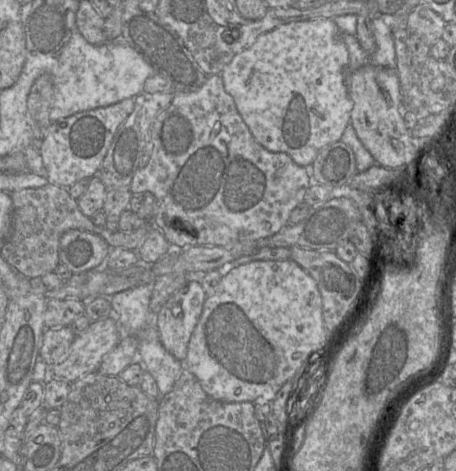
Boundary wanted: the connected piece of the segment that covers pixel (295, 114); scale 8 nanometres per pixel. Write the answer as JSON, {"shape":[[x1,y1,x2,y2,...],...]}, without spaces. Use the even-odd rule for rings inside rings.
{"shape":[[327,18,290,22,261,34,251,45,234,56,220,73,225,91,233,98,238,113,247,125,254,139,270,152,283,152,288,154,297,165,302,167,311,165,320,150,325,146,341,140,341,136,350,122,350,113,353,108,353,102,348,96,348,74,348,50,342,40,342,34,339,28,332,19]]}

